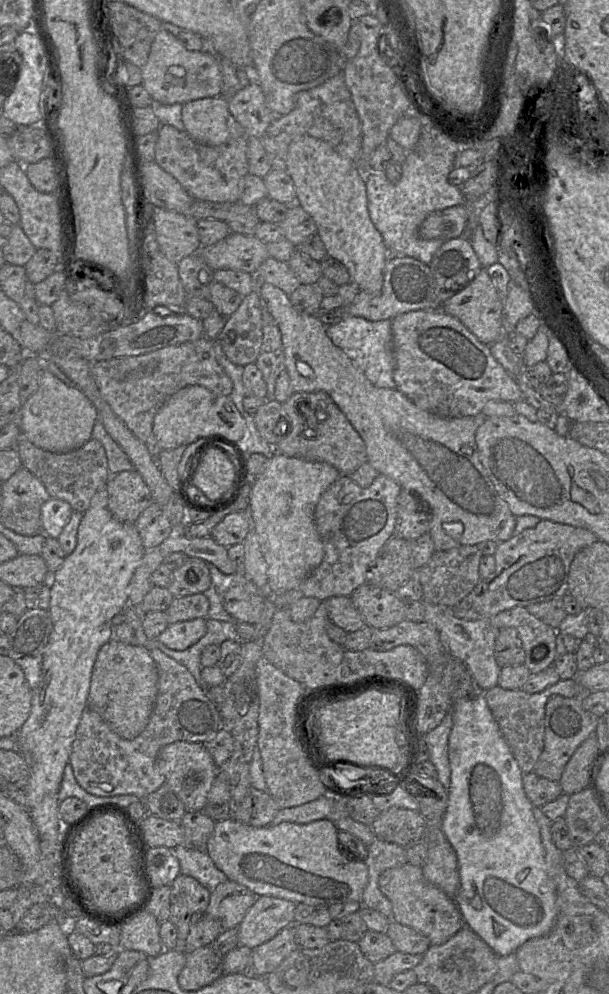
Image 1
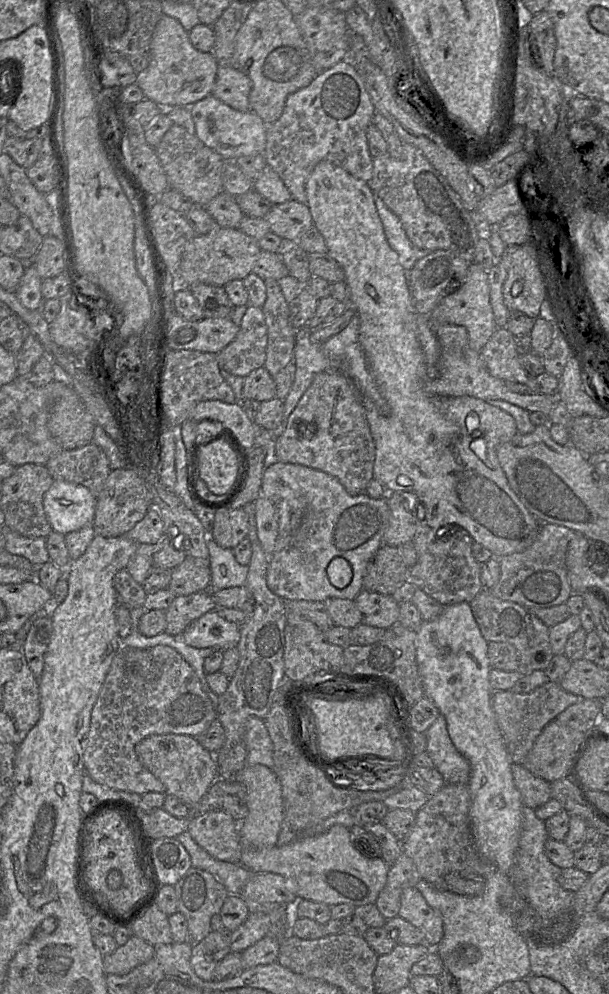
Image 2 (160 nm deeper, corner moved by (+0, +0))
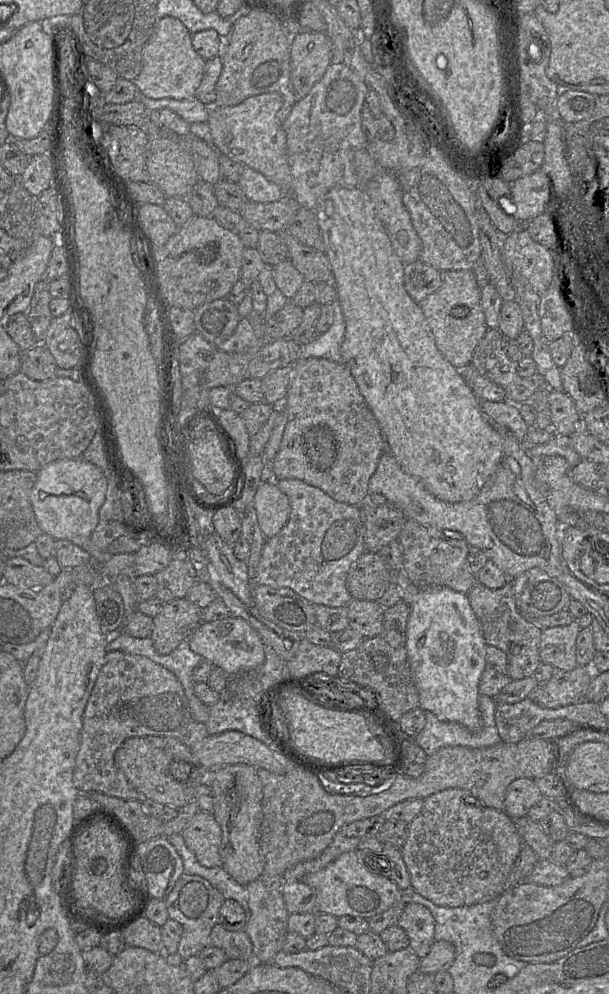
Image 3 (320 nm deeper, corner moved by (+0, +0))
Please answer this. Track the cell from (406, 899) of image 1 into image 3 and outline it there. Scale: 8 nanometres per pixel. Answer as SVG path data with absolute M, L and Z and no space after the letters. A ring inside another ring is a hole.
M409 901L405 905L396 925L402 928L407 934L409 938L408 948L420 959L424 958L435 942L435 920L429 909L421 904Z

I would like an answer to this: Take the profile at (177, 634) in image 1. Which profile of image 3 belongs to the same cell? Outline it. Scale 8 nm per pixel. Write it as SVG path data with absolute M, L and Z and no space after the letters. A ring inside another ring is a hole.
M239 617L202 622L189 637L189 646L194 653L223 669L230 677L256 669L265 661L265 646L259 634Z

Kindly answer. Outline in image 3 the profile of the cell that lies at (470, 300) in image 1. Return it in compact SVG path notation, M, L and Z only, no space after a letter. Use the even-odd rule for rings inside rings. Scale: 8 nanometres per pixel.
M473 271L443 272L442 286L419 304L442 356L457 369L470 364L474 349L488 330L481 304L481 289Z

